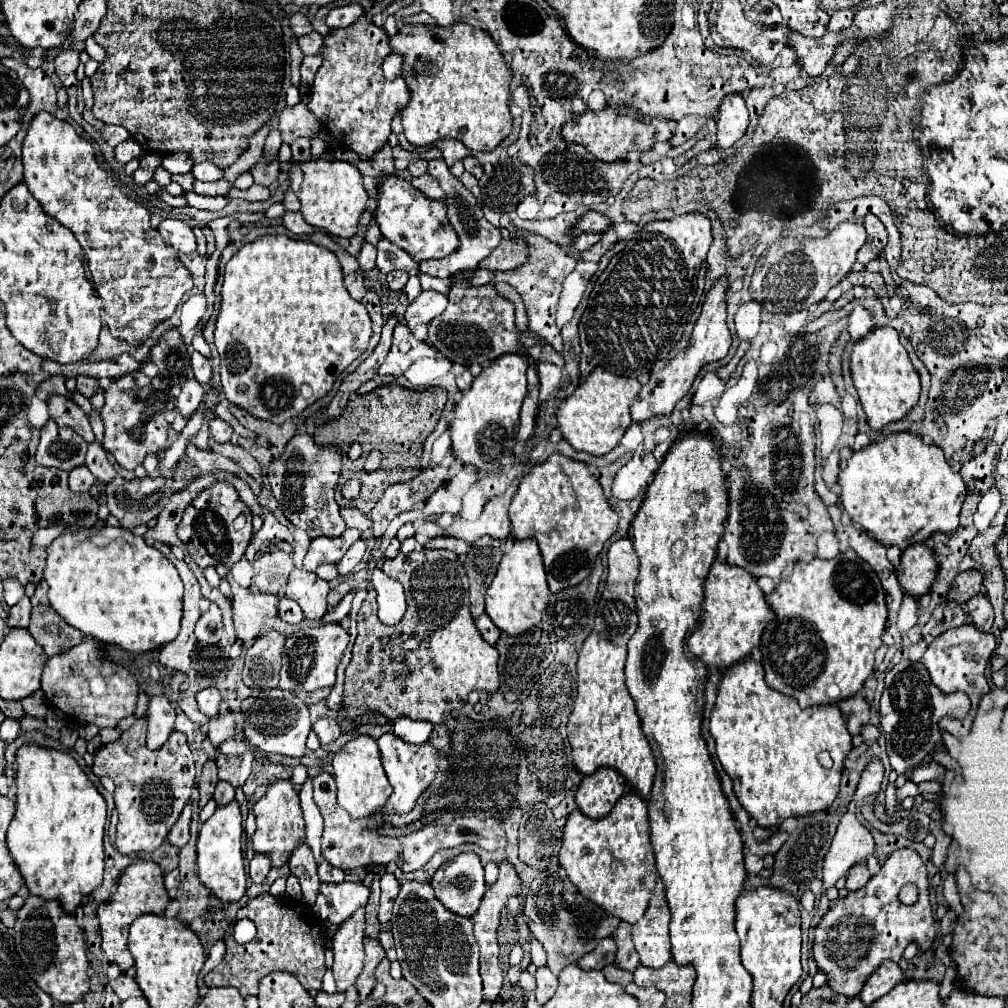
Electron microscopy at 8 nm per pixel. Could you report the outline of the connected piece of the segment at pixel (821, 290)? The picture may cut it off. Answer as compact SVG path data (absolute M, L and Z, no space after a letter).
M841 223L825 237L817 239L799 239L799 245L803 245L803 257L811 261L811 289L807 289L807 297L803 297L803 309L807 309L813 303L819 303L825 299L827 291L837 285L855 263L855 255L865 243L865 227L861 223Z

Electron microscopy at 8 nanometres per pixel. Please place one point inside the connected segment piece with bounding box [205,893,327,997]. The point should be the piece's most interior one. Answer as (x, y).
(288, 938)

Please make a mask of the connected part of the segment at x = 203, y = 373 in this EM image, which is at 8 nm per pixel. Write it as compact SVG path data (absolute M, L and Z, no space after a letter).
M191 351L191 367L193 367L193 373L195 373L195 379L201 383L201 385L209 385L211 381L211 361L207 357L203 357L199 351Z

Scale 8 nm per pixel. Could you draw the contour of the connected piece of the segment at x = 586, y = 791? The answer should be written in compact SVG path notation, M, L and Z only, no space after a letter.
M599 767L593 775L583 777L575 793L575 801L585 815L601 819L605 817L607 811L613 809L623 791L625 791L623 775L613 767Z

